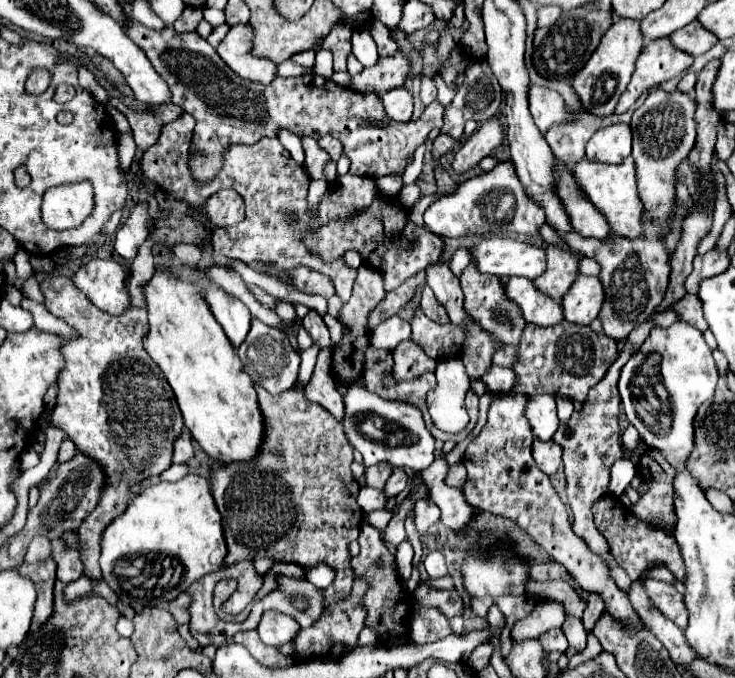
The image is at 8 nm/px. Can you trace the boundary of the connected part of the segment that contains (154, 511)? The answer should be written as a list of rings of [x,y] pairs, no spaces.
[[[185,475],[175,483],[163,481],[153,487],[147,487],[139,497],[131,501],[123,515],[113,519],[113,523],[105,527],[101,535],[99,565],[103,571],[103,579],[111,585],[113,591],[123,595],[121,585],[113,573],[115,563],[121,557],[137,553],[139,555],[161,553],[171,561],[171,567],[167,569],[167,573],[171,571],[171,581],[167,583],[165,597],[161,603],[173,601],[191,583],[221,569],[223,559],[227,555],[227,547],[221,533],[221,515],[215,509],[209,483],[205,481],[205,477]]]

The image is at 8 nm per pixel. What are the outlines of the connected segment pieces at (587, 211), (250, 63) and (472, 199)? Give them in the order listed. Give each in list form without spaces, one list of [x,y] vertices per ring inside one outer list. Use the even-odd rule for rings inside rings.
[[[557,163],[557,193],[561,195],[561,201],[569,213],[569,217],[573,219],[573,227],[577,233],[581,233],[583,237],[597,237],[597,239],[605,239],[611,237],[611,229],[605,221],[605,217],[585,199],[585,195],[579,191],[571,169],[565,167],[563,163]]]
[[[235,25],[229,29],[225,39],[219,43],[219,57],[243,79],[253,83],[271,83],[275,77],[275,63],[251,55],[253,29],[249,25]]]
[[[499,161],[493,171],[477,175],[457,187],[449,197],[441,197],[425,211],[425,225],[439,237],[463,237],[483,233],[523,233],[527,237],[541,237],[539,229],[545,223],[545,213],[537,207],[521,187],[513,163]]]

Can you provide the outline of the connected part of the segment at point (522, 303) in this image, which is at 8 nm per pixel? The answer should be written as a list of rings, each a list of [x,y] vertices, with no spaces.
[[[511,277],[505,285],[505,297],[521,307],[525,323],[549,327],[563,321],[561,305],[537,291],[533,281],[525,277]]]

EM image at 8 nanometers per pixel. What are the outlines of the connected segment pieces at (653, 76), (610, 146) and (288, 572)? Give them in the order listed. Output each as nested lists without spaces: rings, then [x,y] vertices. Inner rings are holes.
[[[669,37],[645,41],[641,55],[637,59],[637,67],[631,77],[631,83],[621,95],[615,113],[625,113],[641,97],[643,91],[681,75],[685,69],[691,67],[691,63],[693,63],[693,57],[689,57],[683,51],[677,51],[669,43]]]
[[[627,123],[599,129],[587,143],[587,159],[619,165],[631,155],[631,127]]]
[[[275,563],[273,567],[271,567],[271,571],[267,571],[267,575],[265,575],[265,579],[263,579],[263,586],[261,587],[261,591],[257,593],[257,599],[261,599],[265,595],[271,592],[271,589],[275,589],[275,585],[277,585],[277,575],[285,575],[285,577],[295,577],[295,579],[305,579],[305,571],[303,571],[303,567],[299,567],[299,565],[287,565],[287,563]]]

